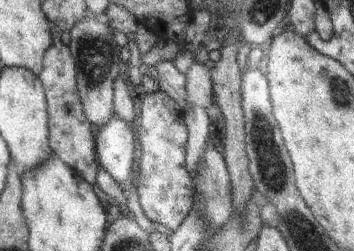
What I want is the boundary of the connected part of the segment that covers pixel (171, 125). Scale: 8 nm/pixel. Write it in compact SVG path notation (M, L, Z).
M162 90L146 94L140 104L140 118L137 120L138 136L142 148L140 154L140 172L138 172L138 200L144 214L153 224L159 223L168 228L171 233L178 230L180 224L194 207L190 200L193 186L190 176L184 168L186 154L185 112L178 104Z

